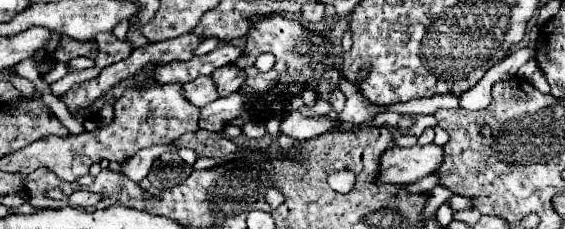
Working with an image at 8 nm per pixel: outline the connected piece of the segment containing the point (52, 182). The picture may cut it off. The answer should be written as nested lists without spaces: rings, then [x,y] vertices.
[[[36,169],[24,181],[24,189],[30,195],[30,205],[34,205],[34,207],[38,207],[38,197],[44,199],[46,197],[46,189],[52,189],[52,187],[62,189],[66,195],[70,195],[74,189],[78,189],[72,183],[60,181],[60,177],[56,177],[56,173],[48,171],[48,169]]]

